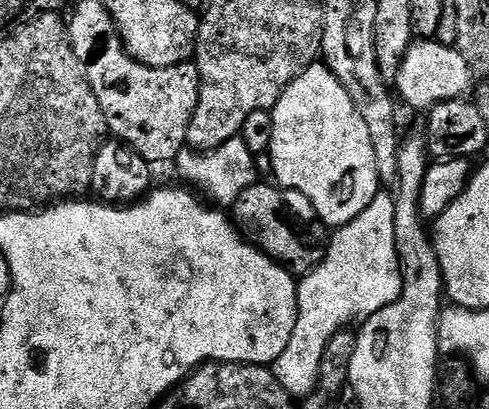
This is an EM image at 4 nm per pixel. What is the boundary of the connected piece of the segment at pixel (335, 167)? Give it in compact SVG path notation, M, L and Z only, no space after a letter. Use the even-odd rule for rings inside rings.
M315 61L296 76L272 109L269 159L277 182L287 192L299 191L330 229L351 223L380 194L368 125L364 125L364 117L360 117L348 89L322 61Z

